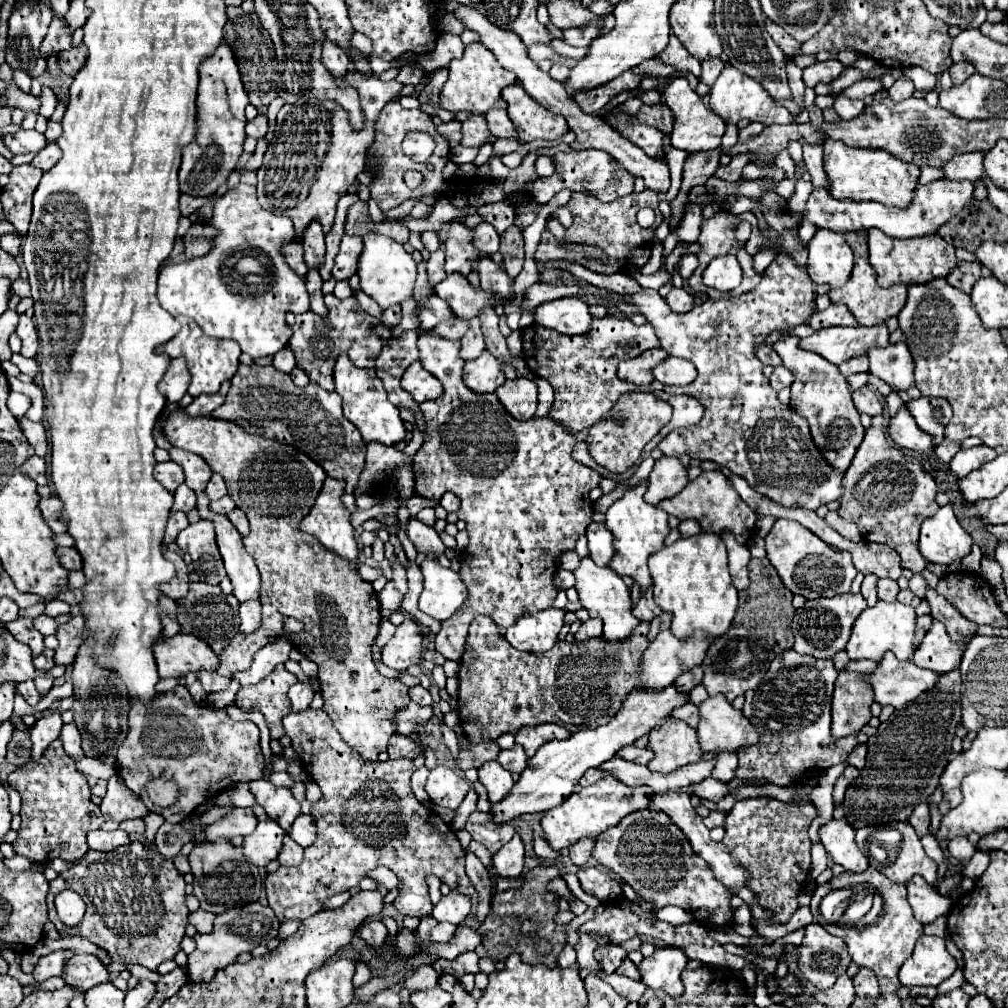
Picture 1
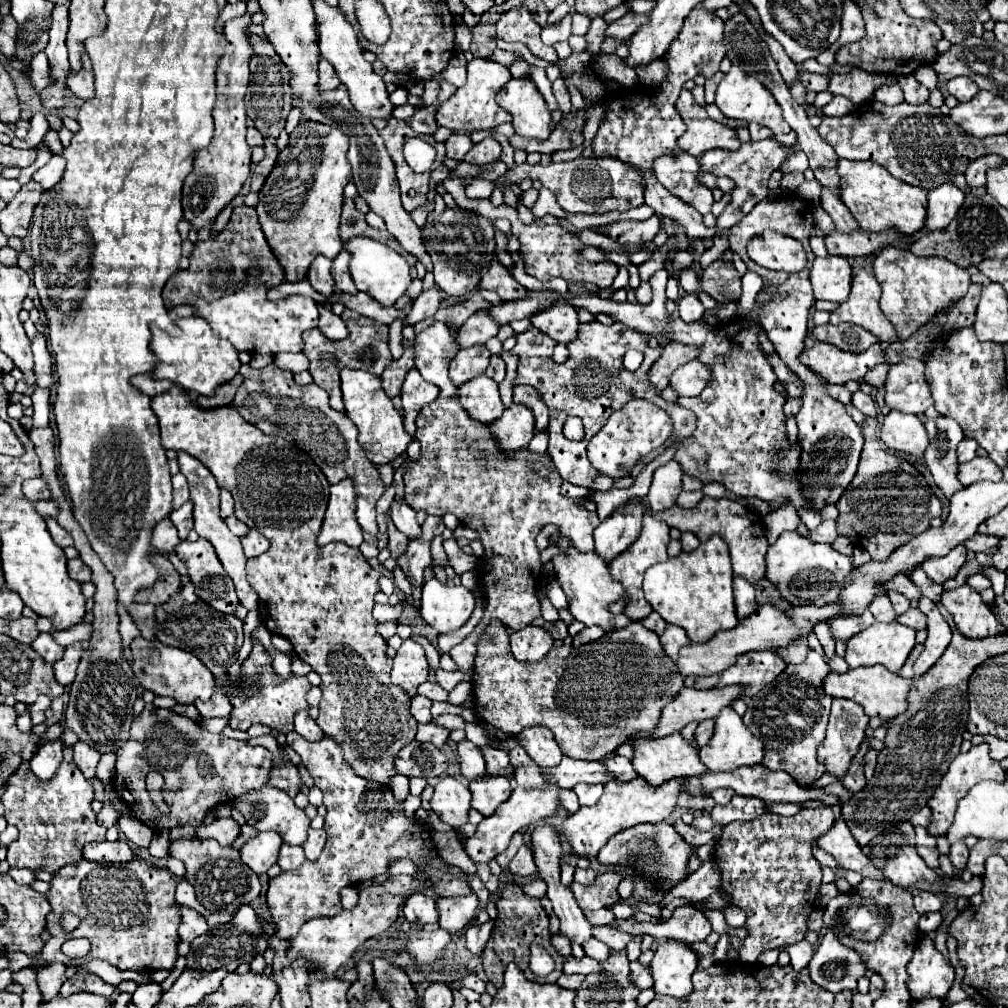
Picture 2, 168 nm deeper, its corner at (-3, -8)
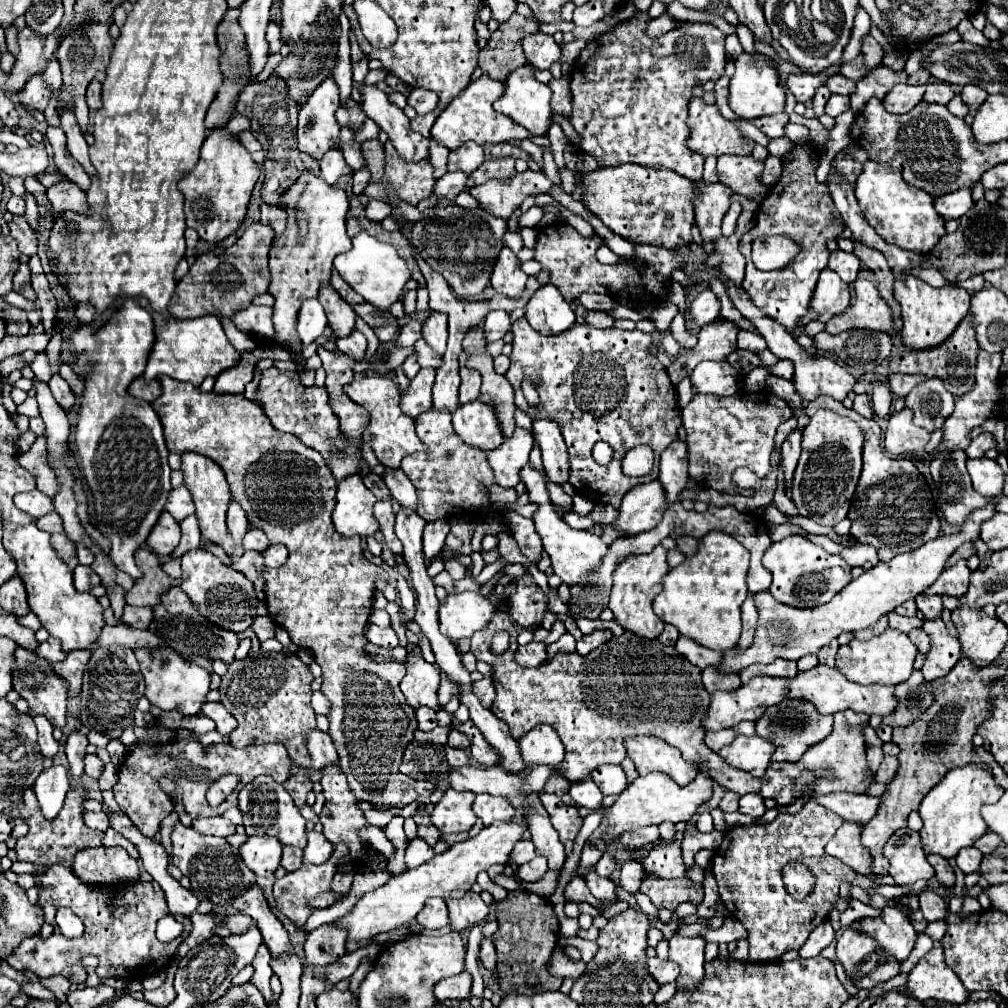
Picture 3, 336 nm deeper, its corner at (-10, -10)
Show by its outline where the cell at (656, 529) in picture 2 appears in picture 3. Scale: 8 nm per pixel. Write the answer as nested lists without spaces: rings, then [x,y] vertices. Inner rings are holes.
[[[656,545],[656,549],[648,555],[632,555],[618,565],[618,569],[614,571],[614,589],[608,609],[614,613],[614,619],[622,629],[632,631],[644,639],[656,639],[662,633],[664,623],[652,611],[652,601],[658,595],[660,581],[668,571],[670,569],[666,563],[666,549],[660,545]]]

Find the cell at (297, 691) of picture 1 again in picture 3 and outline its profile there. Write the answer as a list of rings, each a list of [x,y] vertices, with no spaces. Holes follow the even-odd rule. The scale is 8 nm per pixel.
[[[314,729],[308,737],[308,749],[312,755],[312,767],[316,771],[326,769],[328,765],[338,765],[338,753],[336,753],[334,743],[328,733]]]

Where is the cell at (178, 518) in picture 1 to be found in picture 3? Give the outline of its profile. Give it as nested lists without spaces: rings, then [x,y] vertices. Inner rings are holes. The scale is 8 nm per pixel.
[[[166,511],[160,513],[160,519],[152,527],[146,543],[156,555],[170,555],[180,541],[180,525]]]

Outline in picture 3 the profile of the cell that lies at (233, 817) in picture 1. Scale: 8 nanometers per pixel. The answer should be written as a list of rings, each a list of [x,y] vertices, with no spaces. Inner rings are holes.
[[[210,817],[210,819],[194,819],[192,827],[202,835],[214,835],[214,837],[228,837],[236,831],[236,827],[224,819],[224,817]]]

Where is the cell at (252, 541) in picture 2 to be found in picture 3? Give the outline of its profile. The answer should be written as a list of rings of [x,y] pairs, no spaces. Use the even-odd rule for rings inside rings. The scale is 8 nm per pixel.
[[[270,545],[268,553],[262,553],[262,557],[268,567],[280,567],[288,559],[288,549],[284,549],[284,545]]]

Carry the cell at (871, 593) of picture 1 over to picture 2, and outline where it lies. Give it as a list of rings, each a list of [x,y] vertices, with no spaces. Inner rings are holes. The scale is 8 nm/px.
[[[879,593],[879,595],[871,601],[869,611],[875,615],[877,621],[895,621],[895,619],[897,619],[897,613],[893,611],[891,601],[889,601],[889,597],[887,597],[885,593]]]

